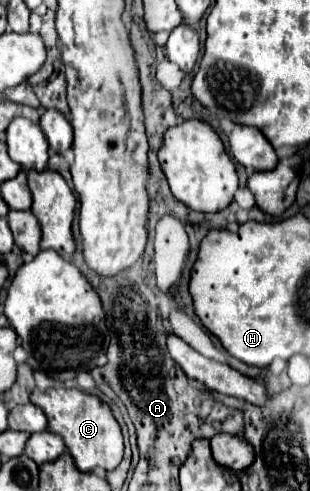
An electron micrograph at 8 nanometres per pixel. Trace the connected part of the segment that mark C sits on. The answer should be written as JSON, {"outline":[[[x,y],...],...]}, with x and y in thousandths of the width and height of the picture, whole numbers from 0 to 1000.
{"outline":[[[113,790],[94,811],[152,847],[152,876],[203,888],[216,916],[242,933],[261,961],[294,961],[306,953],[365,957],[397,933],[397,884],[384,859],[365,851],[358,831],[300,802],[274,802],[248,790]]]}

